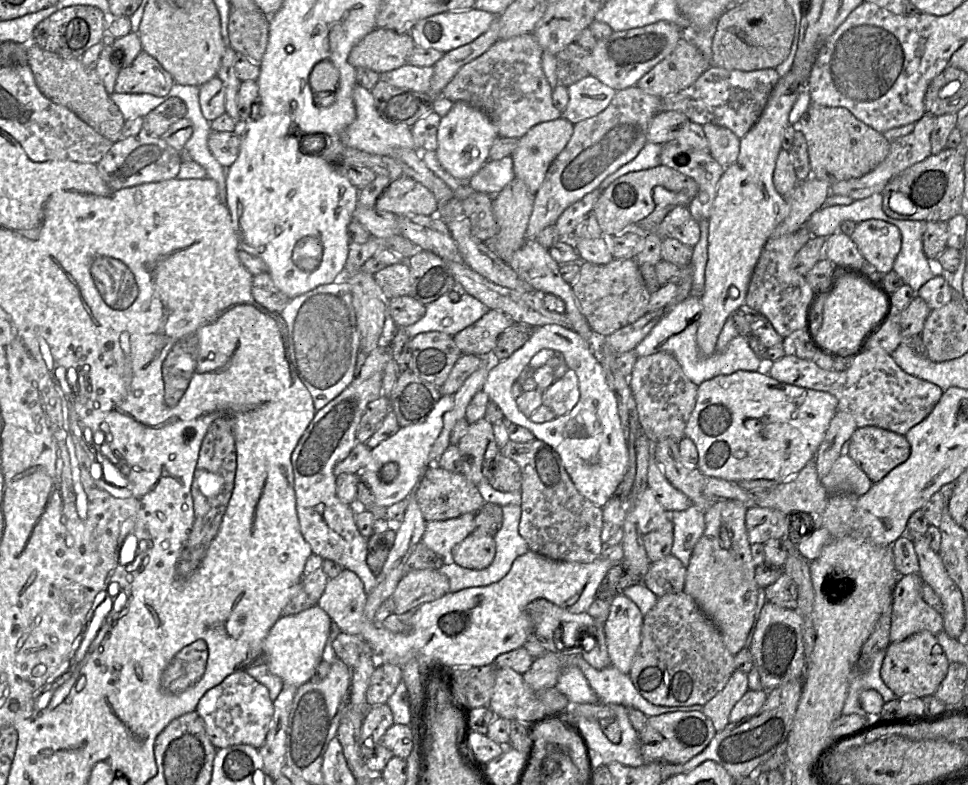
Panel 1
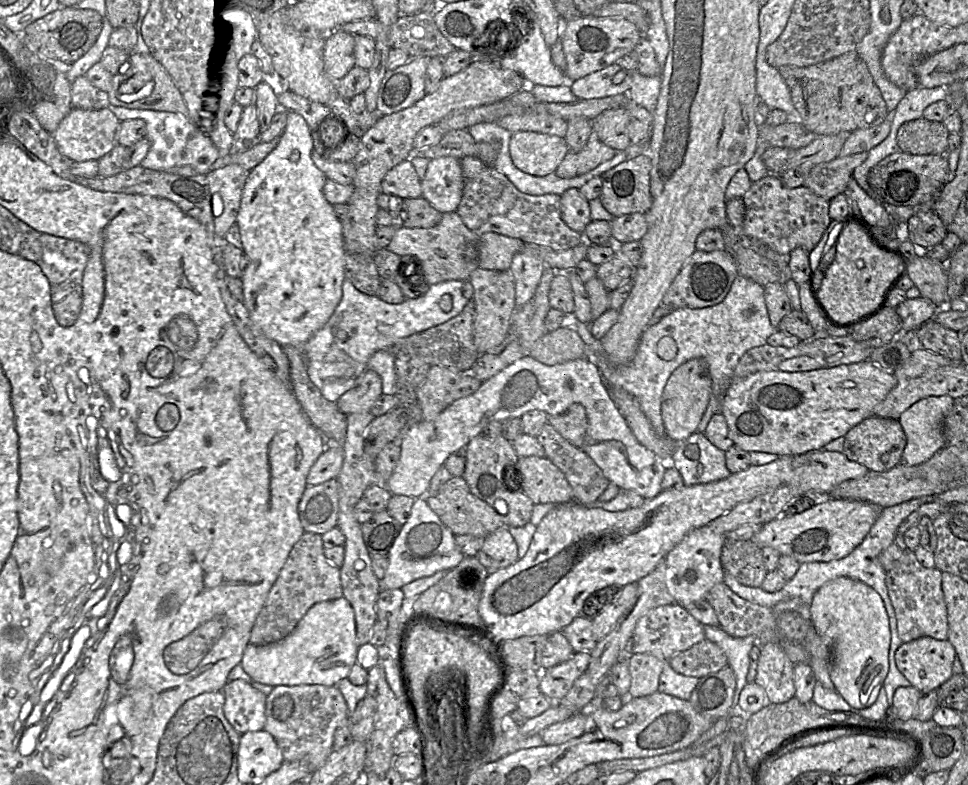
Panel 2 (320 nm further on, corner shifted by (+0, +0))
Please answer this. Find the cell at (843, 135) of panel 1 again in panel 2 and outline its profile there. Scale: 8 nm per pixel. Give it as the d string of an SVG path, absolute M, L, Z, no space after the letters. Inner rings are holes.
M856 51L807 67L778 68L798 111L798 120L817 136L878 126L889 115L886 103L866 63Z

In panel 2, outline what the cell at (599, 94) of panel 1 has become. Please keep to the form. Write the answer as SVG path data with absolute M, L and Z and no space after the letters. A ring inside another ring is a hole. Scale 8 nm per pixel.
M617 63L611 64L579 80L570 82L570 89L578 100L601 99L619 94L628 94L632 85L633 71L627 71L623 82L616 85L612 82L612 79L620 70L622 68Z

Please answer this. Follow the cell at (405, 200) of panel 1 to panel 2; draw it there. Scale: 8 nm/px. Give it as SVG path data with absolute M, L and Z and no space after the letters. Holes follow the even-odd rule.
M410 159L390 169L384 176L381 186L382 192L402 199L422 197L421 179Z

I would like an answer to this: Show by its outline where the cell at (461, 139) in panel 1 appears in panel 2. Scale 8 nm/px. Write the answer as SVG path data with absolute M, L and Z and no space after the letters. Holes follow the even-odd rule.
M439 157L429 160L421 179L422 197L441 213L457 210L463 193L464 178L460 159Z

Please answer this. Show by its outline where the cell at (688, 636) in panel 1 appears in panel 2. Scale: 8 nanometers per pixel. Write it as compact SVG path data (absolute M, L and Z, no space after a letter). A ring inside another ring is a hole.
M708 639L674 655L668 662L677 673L698 679L728 666L724 651Z

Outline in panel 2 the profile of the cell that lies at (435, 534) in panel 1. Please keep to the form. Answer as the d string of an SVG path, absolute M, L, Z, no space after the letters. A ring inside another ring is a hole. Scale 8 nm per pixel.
M426 497L415 499L411 516L402 526L388 554L388 568L379 580L380 590L398 589L419 578L431 576L440 570L450 570L463 559L455 535L429 507Z

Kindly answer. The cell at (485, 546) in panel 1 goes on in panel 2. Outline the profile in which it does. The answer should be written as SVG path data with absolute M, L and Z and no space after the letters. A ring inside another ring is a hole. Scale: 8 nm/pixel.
M503 527L484 539L476 557L489 571L507 568L519 560L517 543Z

